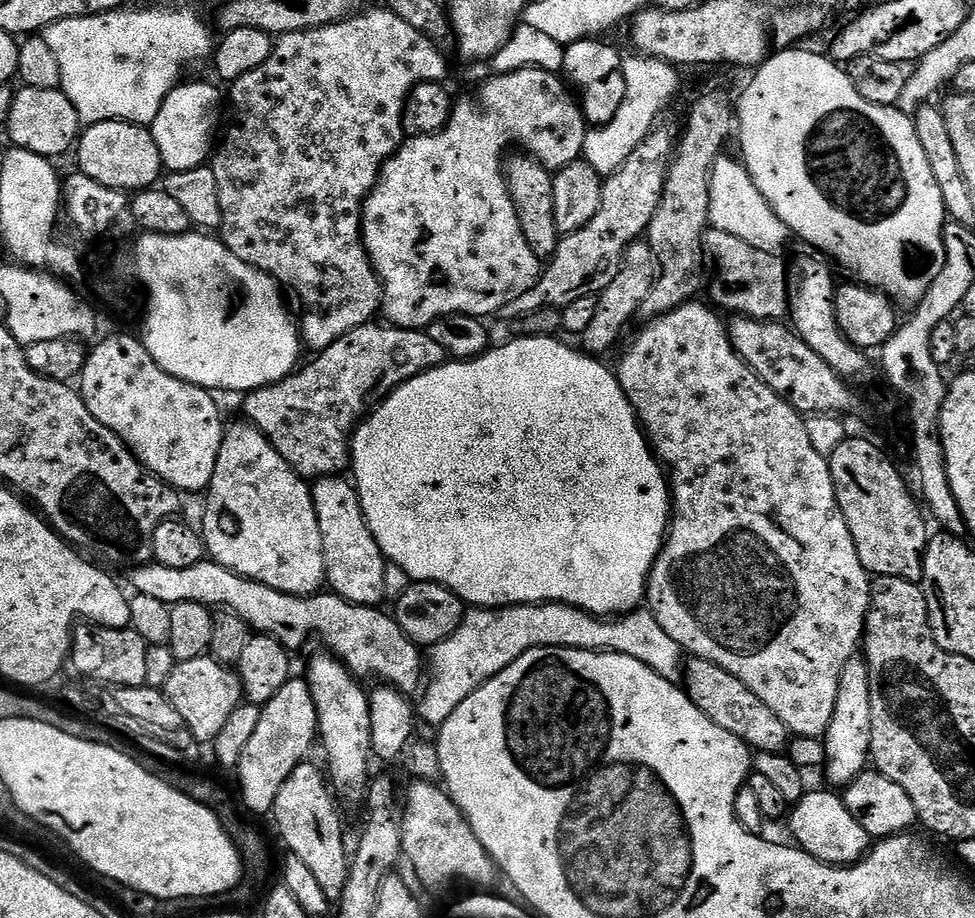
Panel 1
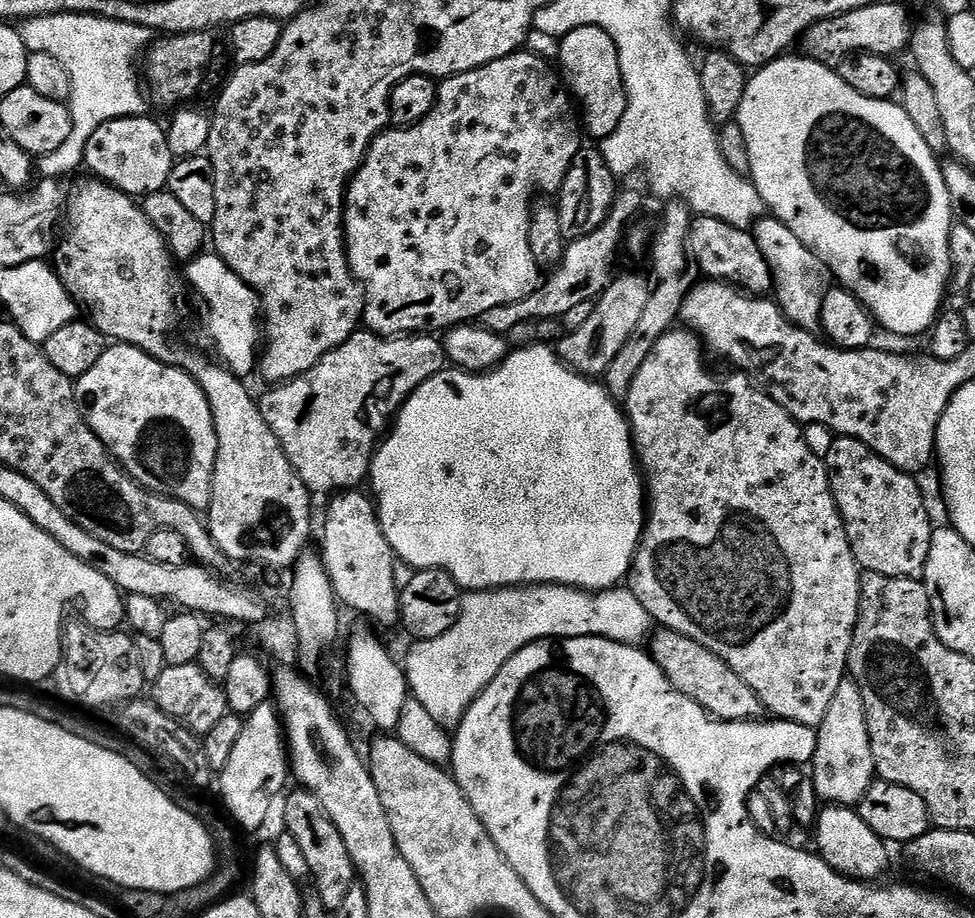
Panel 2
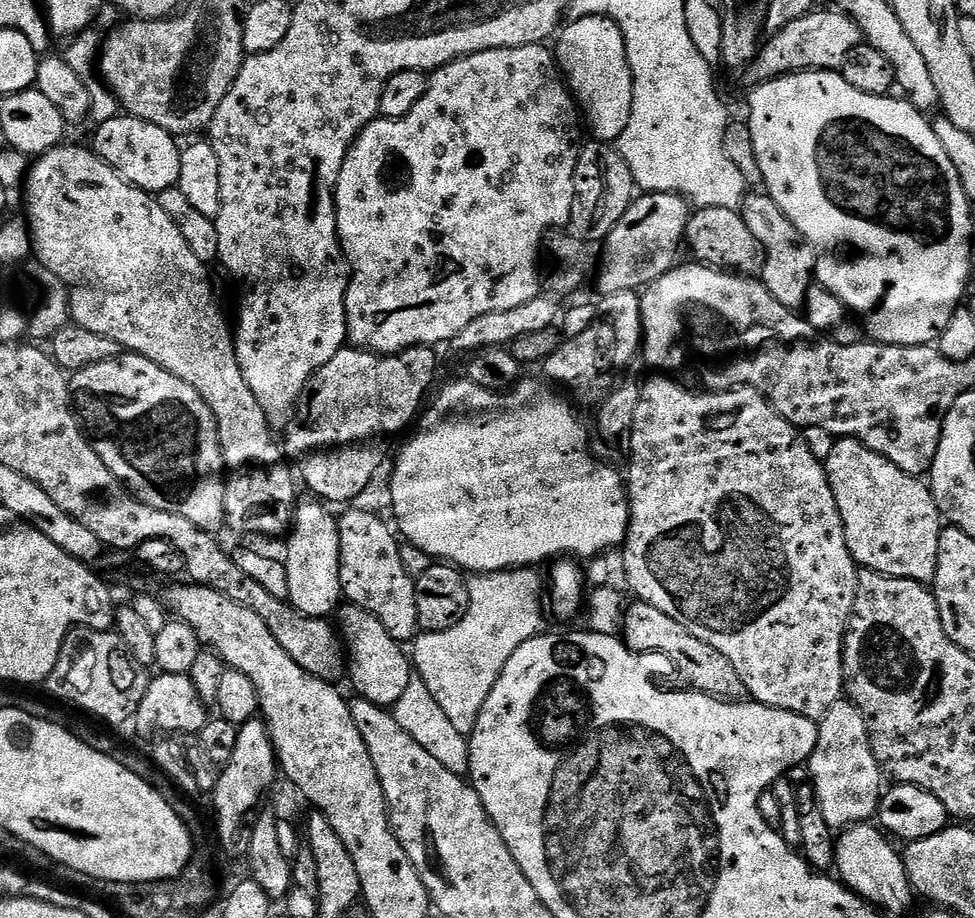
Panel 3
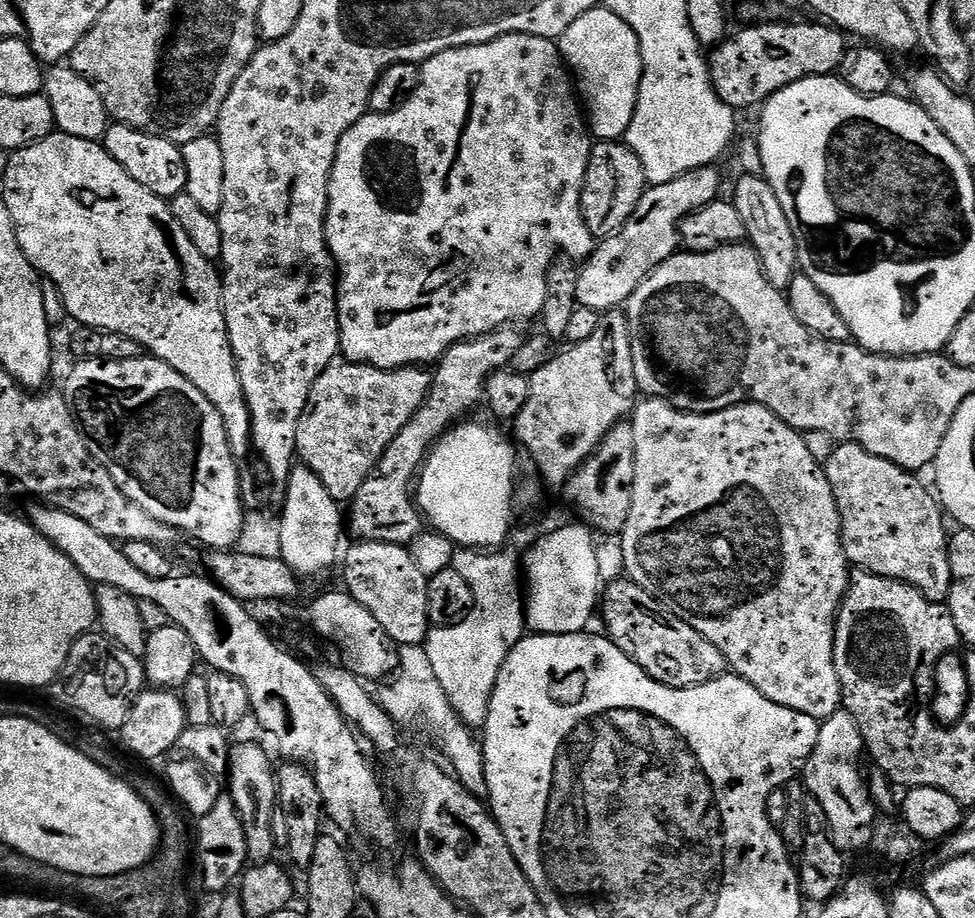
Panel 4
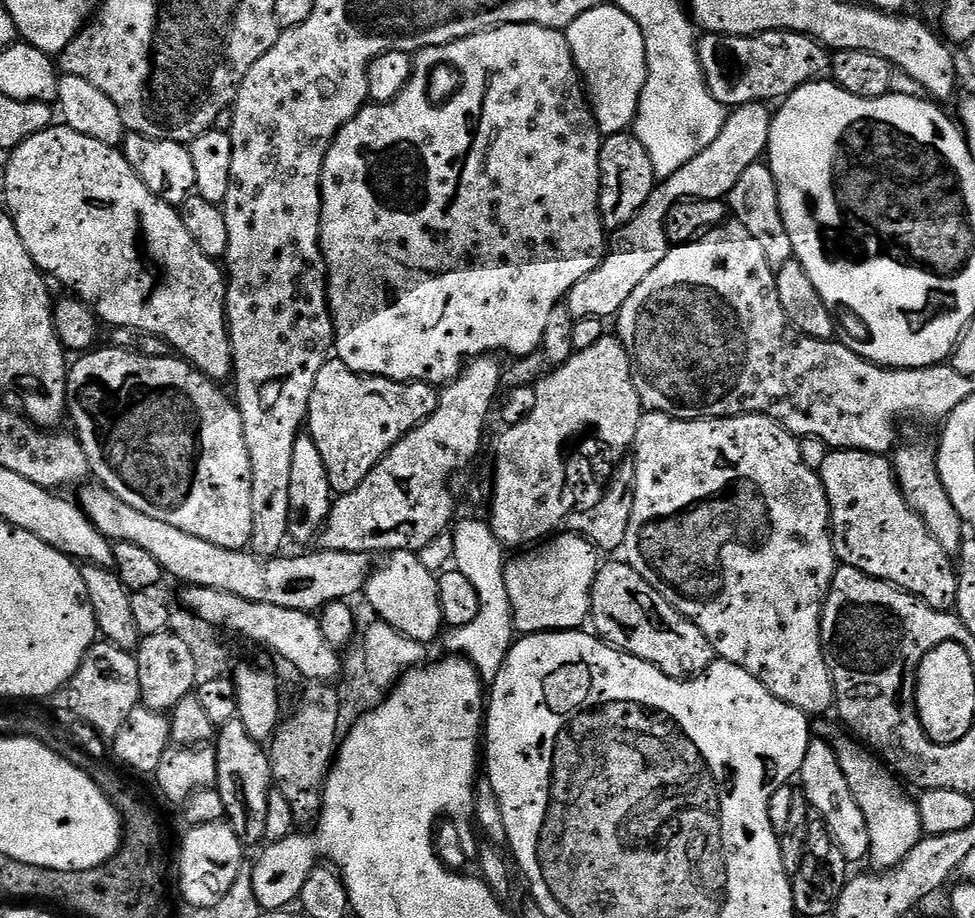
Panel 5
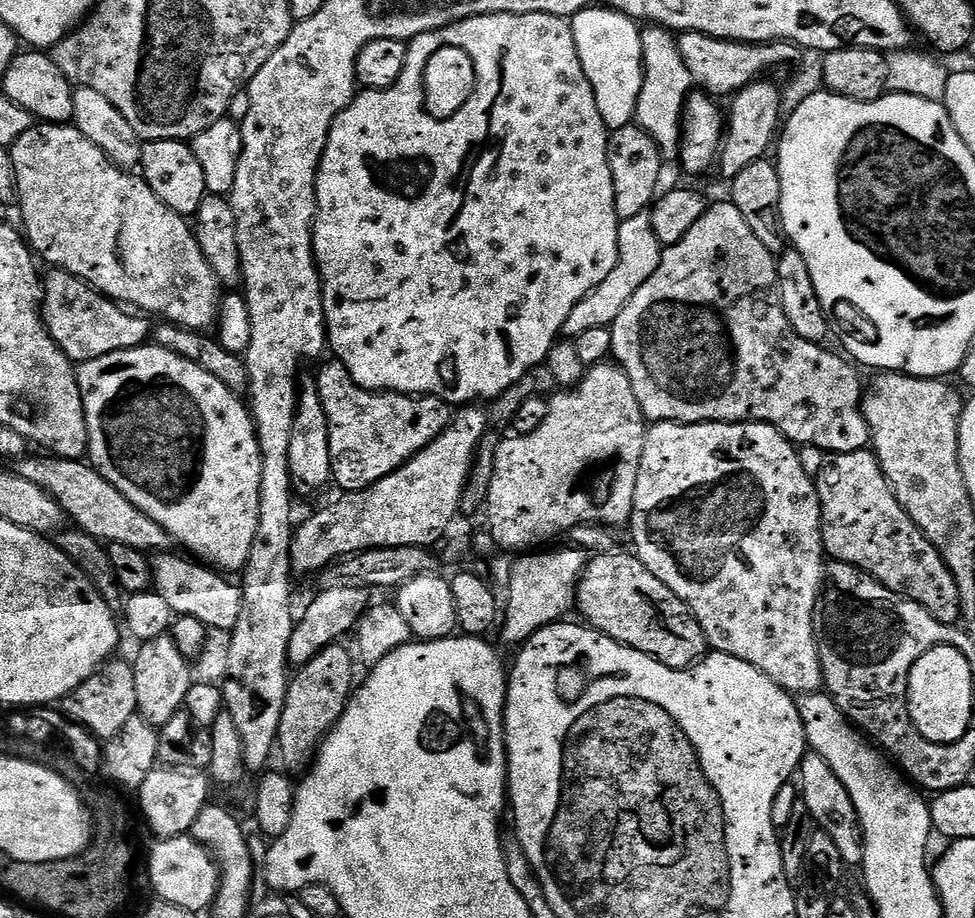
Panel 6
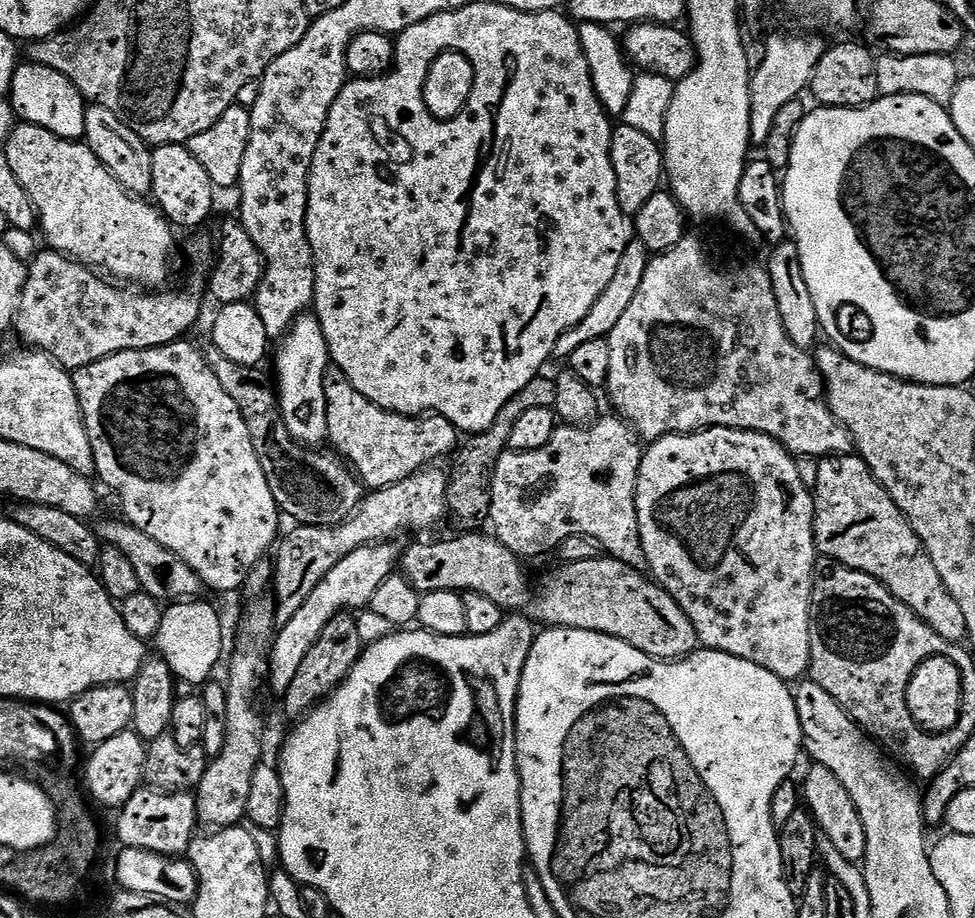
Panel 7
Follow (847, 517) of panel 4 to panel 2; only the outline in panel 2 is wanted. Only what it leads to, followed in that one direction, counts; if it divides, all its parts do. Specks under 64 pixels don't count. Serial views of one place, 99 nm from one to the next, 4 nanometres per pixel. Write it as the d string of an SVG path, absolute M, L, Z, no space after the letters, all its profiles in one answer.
M849 436L833 439L832 452L826 457L826 463L832 481L832 496L836 499L836 509L844 519L848 541L861 569L887 576L919 577L926 566L926 554L930 554L934 521L928 513L928 504L916 485L917 477L898 470L876 452L870 451L862 442Z

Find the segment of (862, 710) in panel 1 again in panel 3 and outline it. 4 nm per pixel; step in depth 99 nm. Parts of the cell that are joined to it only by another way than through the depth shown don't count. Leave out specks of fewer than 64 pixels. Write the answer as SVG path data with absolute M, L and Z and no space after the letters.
M841 698L834 706L830 706L823 720L819 721L818 727L820 730L818 742L812 756L806 761L806 769L808 768L809 774L812 775L810 783L816 791L816 800L820 804L822 818L826 818L826 822L834 830L852 828L855 824L871 821L880 810L882 769L872 753L872 743L868 737L868 723L864 720L862 710L858 710L858 706L851 700Z

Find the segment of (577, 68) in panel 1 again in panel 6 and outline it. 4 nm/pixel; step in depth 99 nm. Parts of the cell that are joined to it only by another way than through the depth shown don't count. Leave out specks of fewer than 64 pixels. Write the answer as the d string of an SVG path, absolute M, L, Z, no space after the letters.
M607 6L583 8L571 17L570 23L582 70L586 70L590 86L594 86L594 102L598 102L598 114L602 114L602 122L606 122L610 130L633 123L636 119L638 94L642 94L644 85L641 25Z

